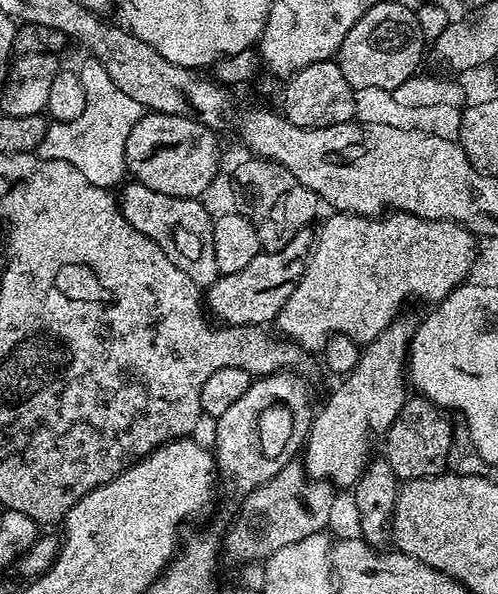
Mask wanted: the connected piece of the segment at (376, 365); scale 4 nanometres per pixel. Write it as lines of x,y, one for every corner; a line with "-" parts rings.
408,315
396,317
374,341
368,342
361,349
357,365
344,379
337,381
337,390
326,399
322,409
320,406
316,410
313,425
309,428
309,439
303,450
305,471
312,480
326,481
338,490
349,491
365,474
365,468
369,466
371,460
369,448
373,445
373,433
378,435
388,433
391,423
395,423
399,411
406,403
405,381
407,385
409,344
413,341
418,324
418,318

